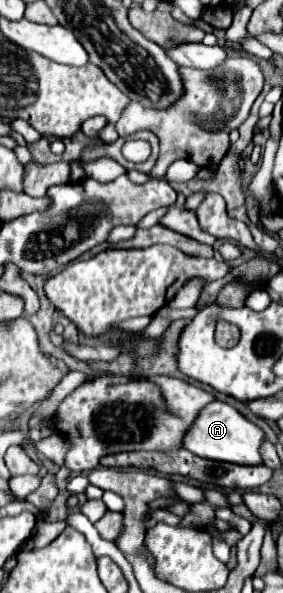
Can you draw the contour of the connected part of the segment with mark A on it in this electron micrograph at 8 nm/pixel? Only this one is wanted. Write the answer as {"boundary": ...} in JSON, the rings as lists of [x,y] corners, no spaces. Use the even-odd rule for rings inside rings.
{"boundary":[[[215,400],[211,402],[211,406],[207,406],[207,410],[199,412],[195,426],[191,426],[191,430],[187,432],[187,438],[183,438],[183,448],[209,460],[231,462],[241,466],[259,466],[263,464],[263,458],[259,452],[263,440],[265,440],[265,432],[259,426],[243,418],[233,406]]]}

